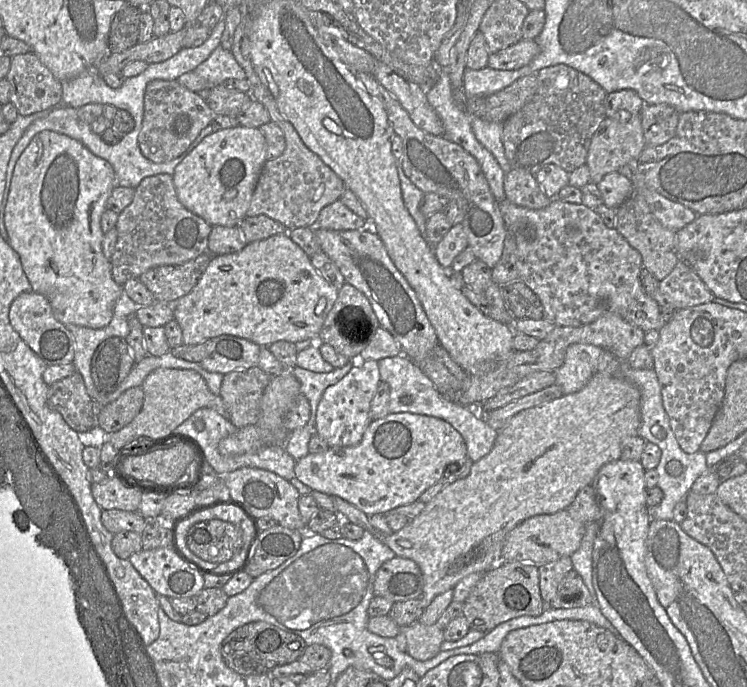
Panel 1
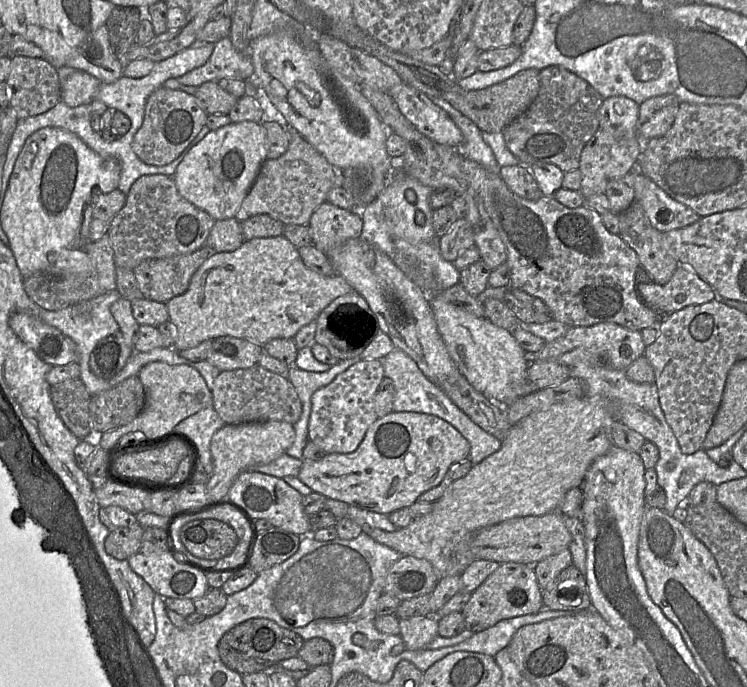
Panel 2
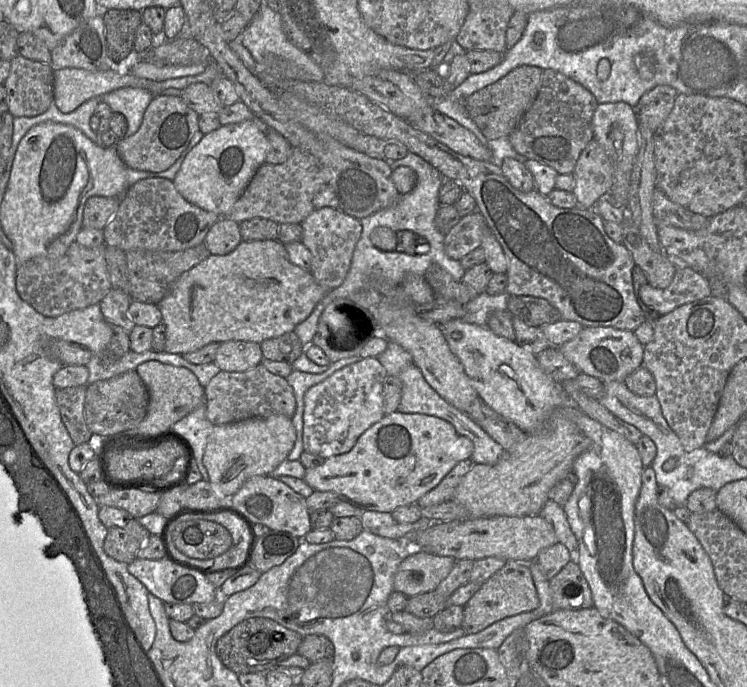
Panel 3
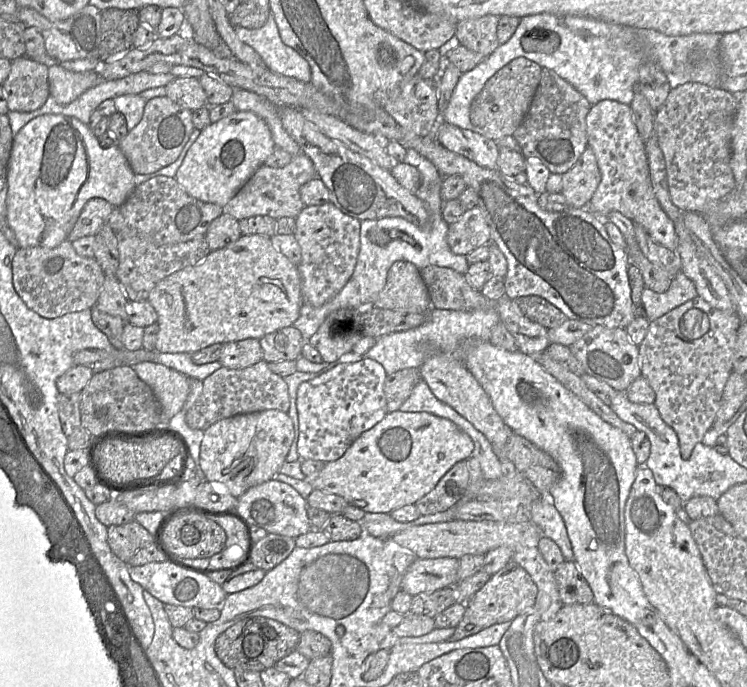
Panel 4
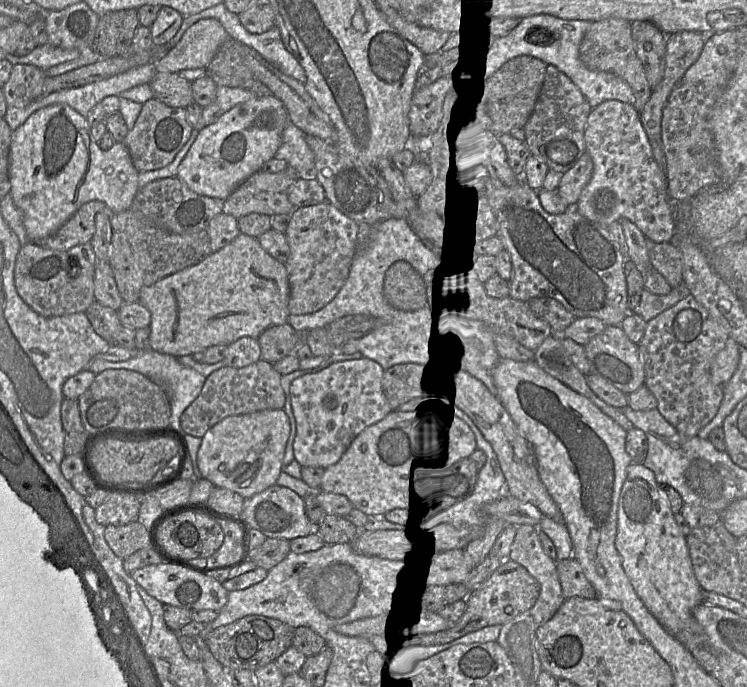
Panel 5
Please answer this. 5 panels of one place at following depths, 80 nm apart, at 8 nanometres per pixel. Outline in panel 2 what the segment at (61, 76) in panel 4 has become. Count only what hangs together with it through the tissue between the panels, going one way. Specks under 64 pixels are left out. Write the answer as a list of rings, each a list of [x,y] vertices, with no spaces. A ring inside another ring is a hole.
[[[76,70],[71,72],[61,84],[61,101],[69,107],[89,105],[95,100],[101,81],[91,74]]]

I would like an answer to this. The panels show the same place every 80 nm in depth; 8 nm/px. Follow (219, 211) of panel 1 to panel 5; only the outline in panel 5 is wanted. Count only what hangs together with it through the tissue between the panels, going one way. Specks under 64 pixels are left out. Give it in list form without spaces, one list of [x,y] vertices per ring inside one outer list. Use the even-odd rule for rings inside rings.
[[[274,95],[257,97],[238,104],[223,113],[215,123],[199,130],[197,138],[178,166],[176,177],[199,195],[225,200],[240,183],[255,172],[262,170],[264,163],[274,158],[282,143],[282,133],[288,122],[289,117],[285,105]]]

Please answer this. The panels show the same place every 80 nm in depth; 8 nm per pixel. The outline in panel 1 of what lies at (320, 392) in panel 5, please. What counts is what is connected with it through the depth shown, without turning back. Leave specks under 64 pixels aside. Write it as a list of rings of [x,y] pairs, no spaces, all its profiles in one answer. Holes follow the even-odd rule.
[[[354,361],[352,369],[336,384],[329,386],[323,393],[316,412],[315,433],[327,442],[329,447],[349,447],[361,442],[364,432],[371,423],[371,401],[381,381],[378,361]]]

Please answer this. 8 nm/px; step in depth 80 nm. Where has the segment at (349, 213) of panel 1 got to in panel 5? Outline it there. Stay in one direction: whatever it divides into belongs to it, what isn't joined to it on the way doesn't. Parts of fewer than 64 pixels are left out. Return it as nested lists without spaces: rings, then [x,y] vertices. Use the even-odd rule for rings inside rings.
[[[328,201],[293,210],[284,233],[290,248],[290,255],[284,263],[290,288],[290,315],[314,313],[337,295],[348,279],[358,251],[358,232],[359,223]]]

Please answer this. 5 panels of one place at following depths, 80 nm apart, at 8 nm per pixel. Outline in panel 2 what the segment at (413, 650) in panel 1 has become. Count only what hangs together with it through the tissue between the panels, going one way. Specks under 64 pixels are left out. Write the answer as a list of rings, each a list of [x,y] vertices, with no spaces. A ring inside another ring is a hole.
[[[436,616],[400,619],[400,637],[407,650],[428,649],[429,643],[438,636]]]

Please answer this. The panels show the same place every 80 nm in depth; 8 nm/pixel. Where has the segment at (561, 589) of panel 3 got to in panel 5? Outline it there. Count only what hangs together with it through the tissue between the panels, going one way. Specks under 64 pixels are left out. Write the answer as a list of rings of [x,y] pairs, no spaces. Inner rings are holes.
[[[575,558],[557,561],[557,574],[564,597],[596,599],[597,592],[586,578],[580,563]]]

